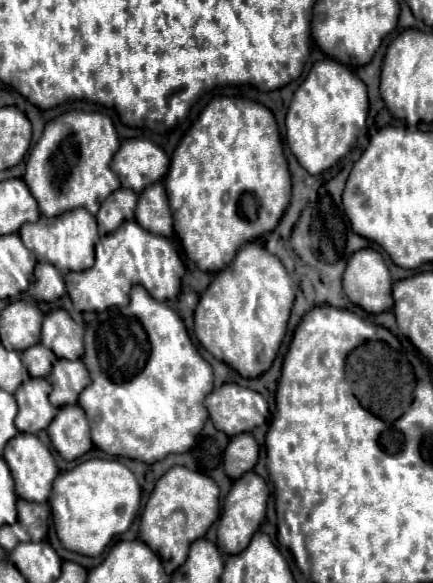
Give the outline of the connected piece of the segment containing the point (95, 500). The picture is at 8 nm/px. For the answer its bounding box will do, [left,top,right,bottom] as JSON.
[48,459,140,555]

